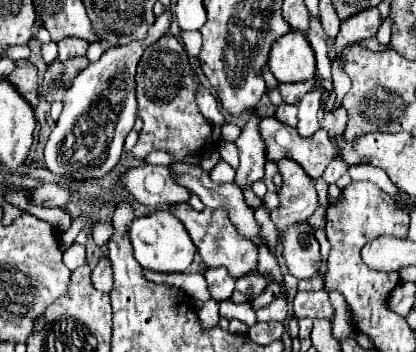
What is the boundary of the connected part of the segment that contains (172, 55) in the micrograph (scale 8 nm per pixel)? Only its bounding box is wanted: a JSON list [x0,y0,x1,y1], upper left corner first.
[131,36,215,162]

